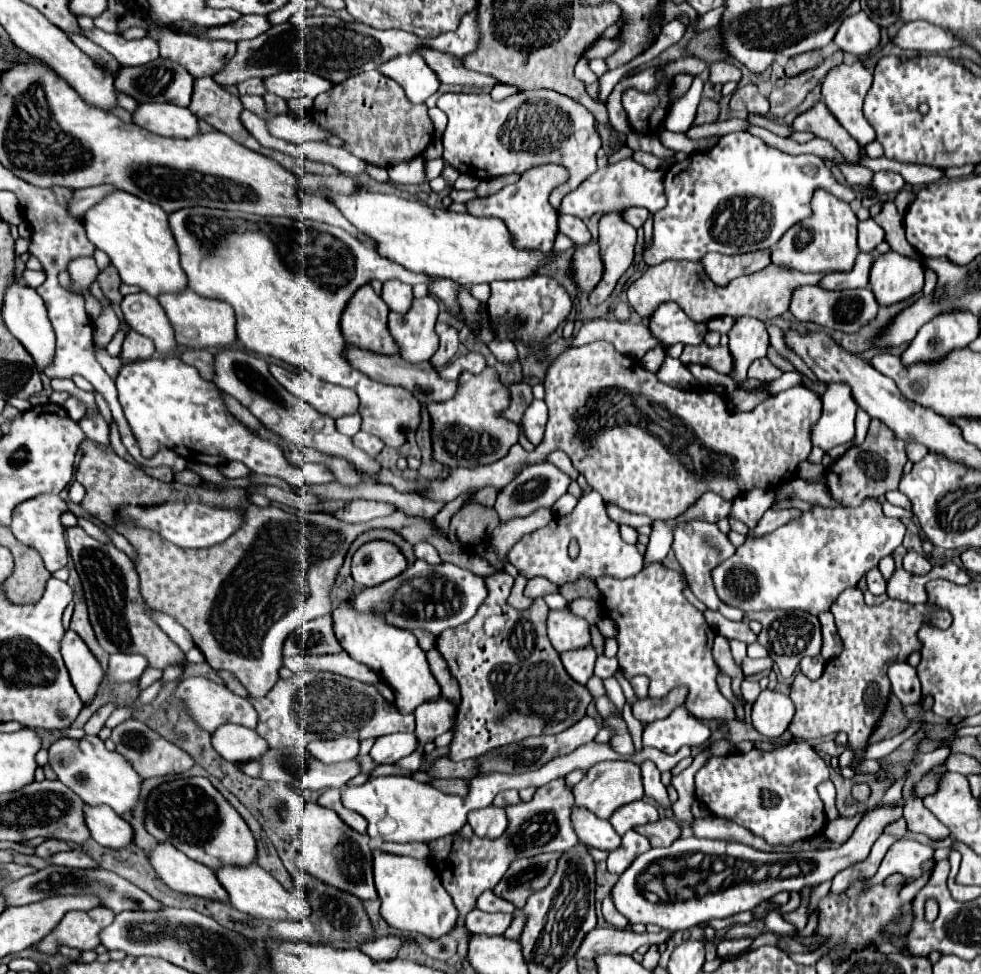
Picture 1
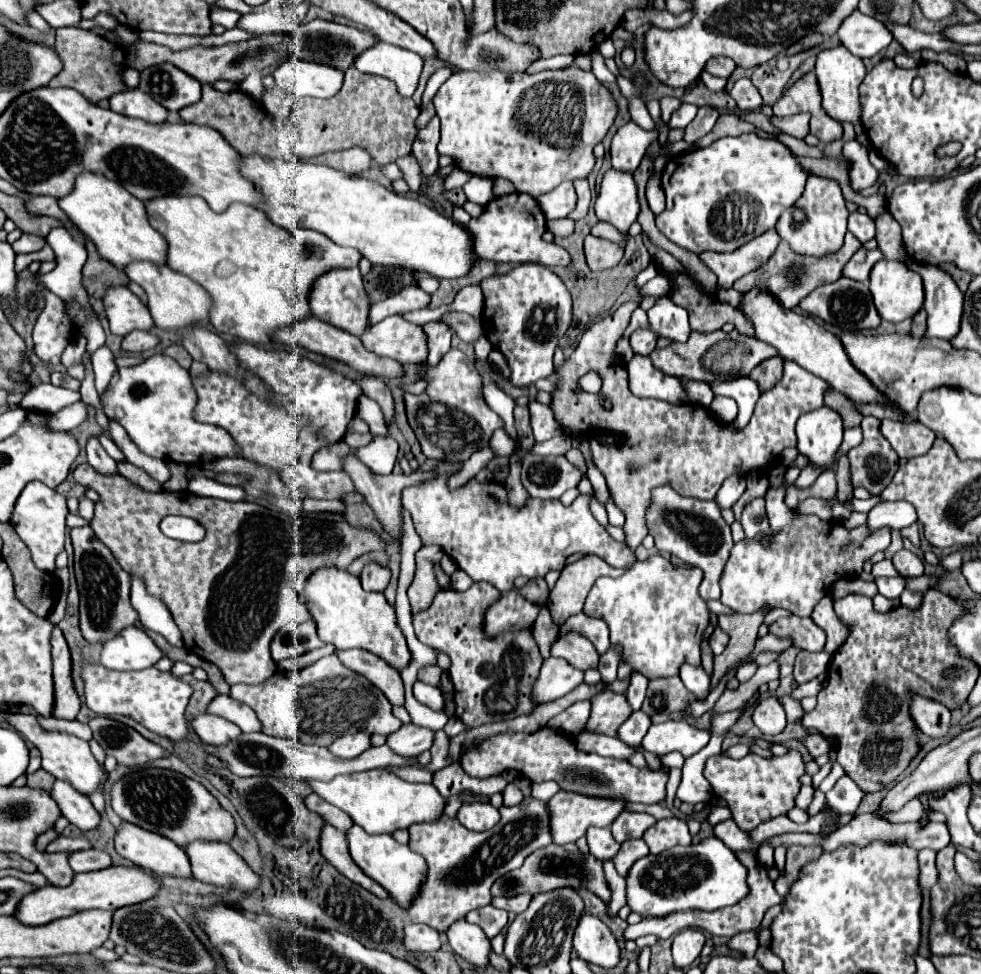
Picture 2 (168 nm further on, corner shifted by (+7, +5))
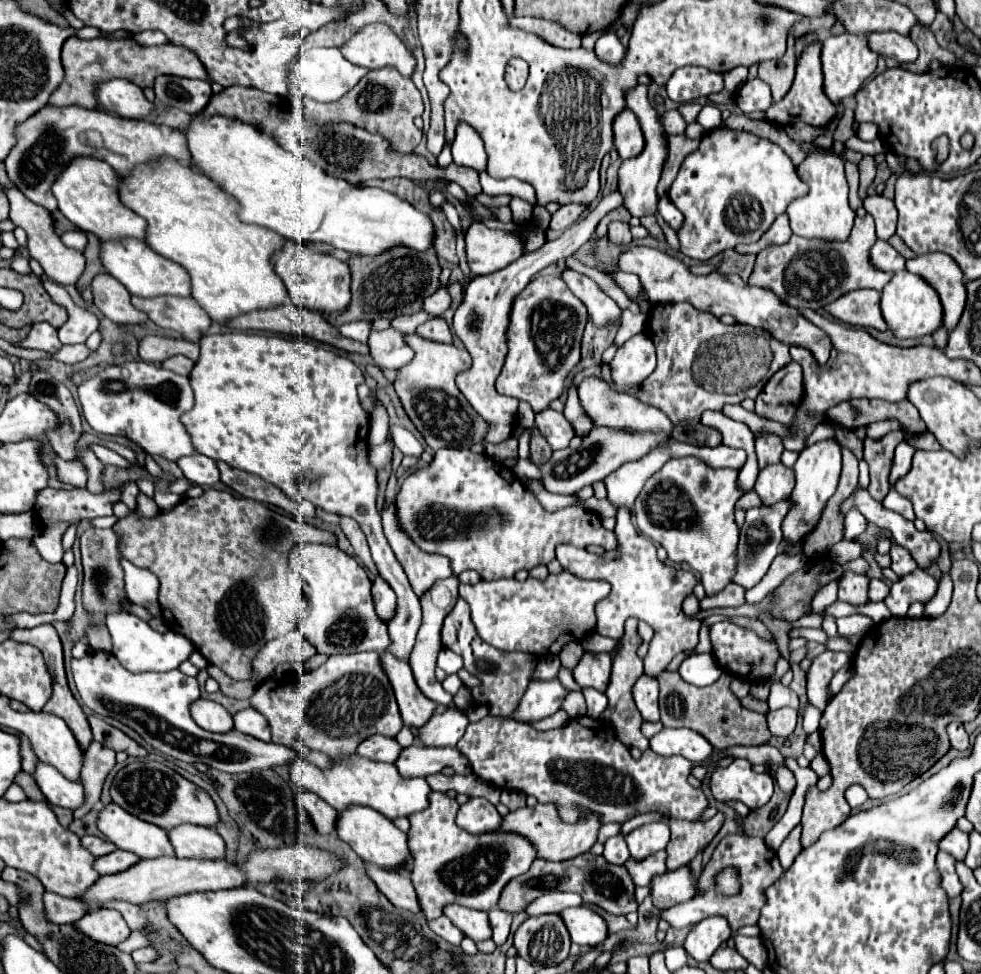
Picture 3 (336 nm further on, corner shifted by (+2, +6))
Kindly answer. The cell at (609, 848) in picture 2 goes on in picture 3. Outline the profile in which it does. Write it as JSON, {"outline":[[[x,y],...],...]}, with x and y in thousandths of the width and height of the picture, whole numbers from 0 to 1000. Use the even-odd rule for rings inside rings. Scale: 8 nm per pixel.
{"outline":[[[627,858],[627,860],[621,860],[617,864],[617,875],[615,875],[617,883],[623,885],[623,887],[637,887],[641,883],[641,873],[639,873],[639,867],[637,867],[637,860],[635,858]]]}

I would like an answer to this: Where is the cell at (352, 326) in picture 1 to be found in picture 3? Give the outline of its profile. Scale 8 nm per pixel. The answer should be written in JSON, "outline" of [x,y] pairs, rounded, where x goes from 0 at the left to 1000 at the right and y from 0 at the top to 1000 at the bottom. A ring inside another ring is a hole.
{"outline":[[[291,246],[288,255],[284,255],[278,265],[278,277],[291,292],[297,310],[309,314],[313,318],[321,318],[327,322],[348,320],[356,312],[356,275],[352,269],[331,263],[323,257],[313,255],[311,251],[299,251],[299,246]]]}

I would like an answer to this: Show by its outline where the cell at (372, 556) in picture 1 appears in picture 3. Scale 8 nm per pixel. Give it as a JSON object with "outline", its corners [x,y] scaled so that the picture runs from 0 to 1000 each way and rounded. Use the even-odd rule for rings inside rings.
{"outline":[[[388,591],[382,593],[378,608],[380,608],[384,632],[390,639],[397,639],[405,628],[405,612],[403,612],[403,608],[399,606],[399,602],[392,595],[388,595]]]}

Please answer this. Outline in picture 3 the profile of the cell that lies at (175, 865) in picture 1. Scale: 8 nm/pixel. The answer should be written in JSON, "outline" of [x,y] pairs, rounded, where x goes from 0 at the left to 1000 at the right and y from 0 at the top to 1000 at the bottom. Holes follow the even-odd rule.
{"outline":[[[115,823],[101,832],[99,850],[119,871],[131,873],[144,881],[176,879],[176,869],[172,867],[168,852],[134,838]]]}

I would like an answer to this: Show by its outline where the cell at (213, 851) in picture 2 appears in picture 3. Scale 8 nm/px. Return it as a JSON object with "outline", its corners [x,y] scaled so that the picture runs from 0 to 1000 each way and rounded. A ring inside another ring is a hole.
{"outline":[[[182,846],[180,850],[170,852],[170,858],[180,881],[221,883],[229,879],[229,864],[225,858],[221,858],[219,850]]]}

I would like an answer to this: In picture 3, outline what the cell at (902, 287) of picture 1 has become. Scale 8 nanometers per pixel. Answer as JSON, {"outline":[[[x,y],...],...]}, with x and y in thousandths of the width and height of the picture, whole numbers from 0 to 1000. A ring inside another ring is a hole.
{"outline":[[[925,277],[912,279],[910,287],[900,296],[898,318],[906,339],[918,349],[947,345],[961,335],[961,316],[955,300],[943,287],[939,287],[939,283],[929,281]]]}

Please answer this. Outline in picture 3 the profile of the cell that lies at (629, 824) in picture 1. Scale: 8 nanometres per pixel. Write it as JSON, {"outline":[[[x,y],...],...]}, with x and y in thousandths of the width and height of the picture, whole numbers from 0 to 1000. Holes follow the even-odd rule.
{"outline":[[[664,844],[664,846],[655,846],[649,852],[645,852],[641,858],[637,858],[639,869],[643,873],[645,883],[653,885],[660,879],[678,873],[678,869],[682,867],[684,854],[682,854],[682,846],[680,844]]]}

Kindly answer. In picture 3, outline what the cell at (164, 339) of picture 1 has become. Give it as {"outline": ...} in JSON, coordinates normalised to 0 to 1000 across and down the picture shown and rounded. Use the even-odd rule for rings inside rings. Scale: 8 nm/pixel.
{"outline":[[[103,279],[93,290],[97,314],[119,333],[146,333],[150,329],[148,320],[136,316],[134,302],[115,283]]]}

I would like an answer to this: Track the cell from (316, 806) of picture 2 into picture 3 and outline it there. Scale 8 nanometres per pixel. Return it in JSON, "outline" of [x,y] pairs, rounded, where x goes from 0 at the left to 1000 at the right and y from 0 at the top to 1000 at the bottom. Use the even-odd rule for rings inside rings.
{"outline":[[[307,813],[303,817],[303,832],[309,834],[319,850],[323,852],[323,856],[337,856],[341,854],[341,844],[344,844],[344,832],[335,830],[335,825],[331,825],[325,817],[319,817],[319,813]]]}

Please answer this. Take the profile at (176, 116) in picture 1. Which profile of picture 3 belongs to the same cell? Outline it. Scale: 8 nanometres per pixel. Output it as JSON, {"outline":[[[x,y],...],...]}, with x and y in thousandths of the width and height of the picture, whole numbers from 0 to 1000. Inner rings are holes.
{"outline":[[[127,80],[97,86],[99,105],[113,117],[123,121],[148,121],[158,109],[146,99],[146,92]]]}

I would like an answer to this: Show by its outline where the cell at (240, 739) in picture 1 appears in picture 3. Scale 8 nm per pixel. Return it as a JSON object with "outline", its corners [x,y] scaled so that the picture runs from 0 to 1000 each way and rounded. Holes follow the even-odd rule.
{"outline":[[[201,717],[195,723],[195,737],[201,745],[213,752],[233,752],[238,747],[235,733],[225,723],[209,717]]]}

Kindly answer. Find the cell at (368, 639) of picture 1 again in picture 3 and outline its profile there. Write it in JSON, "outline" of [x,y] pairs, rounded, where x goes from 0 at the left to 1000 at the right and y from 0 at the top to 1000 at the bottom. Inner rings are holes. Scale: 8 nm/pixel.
{"outline":[[[303,559],[297,567],[297,585],[315,602],[311,634],[305,647],[325,671],[360,671],[360,669],[392,669],[399,661],[394,643],[382,630],[378,616],[378,595],[370,581],[337,559]]]}

